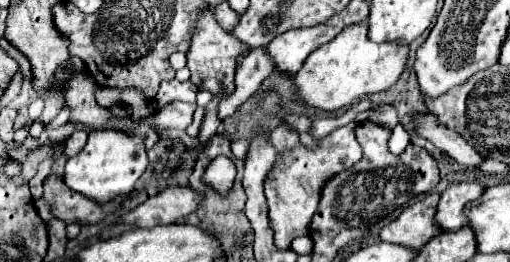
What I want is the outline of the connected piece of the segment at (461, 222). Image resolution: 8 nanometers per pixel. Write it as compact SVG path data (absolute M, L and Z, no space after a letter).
M461 182L461 184L447 186L445 192L441 192L441 200L437 204L435 224L443 232L455 232L461 226L467 226L463 206L479 198L481 192L483 192L483 186L479 182Z

